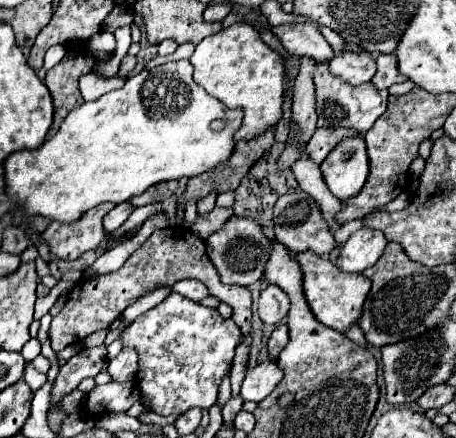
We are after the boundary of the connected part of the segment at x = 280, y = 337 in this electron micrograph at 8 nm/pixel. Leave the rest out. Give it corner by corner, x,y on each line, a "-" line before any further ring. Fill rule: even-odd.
279,325
279,327
271,333
271,337
269,337
269,357
271,357
273,361
277,359
279,351
287,345
287,341
289,341
287,325

